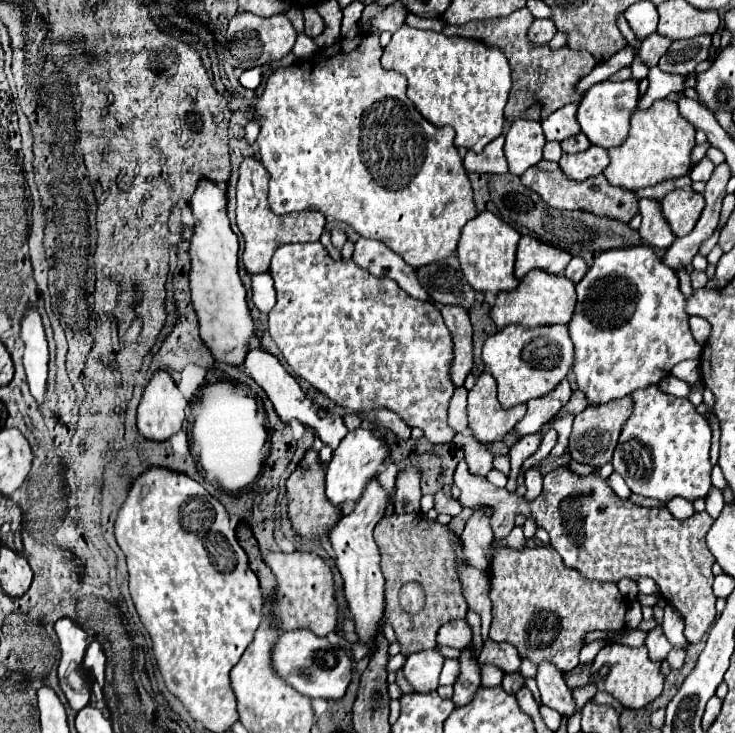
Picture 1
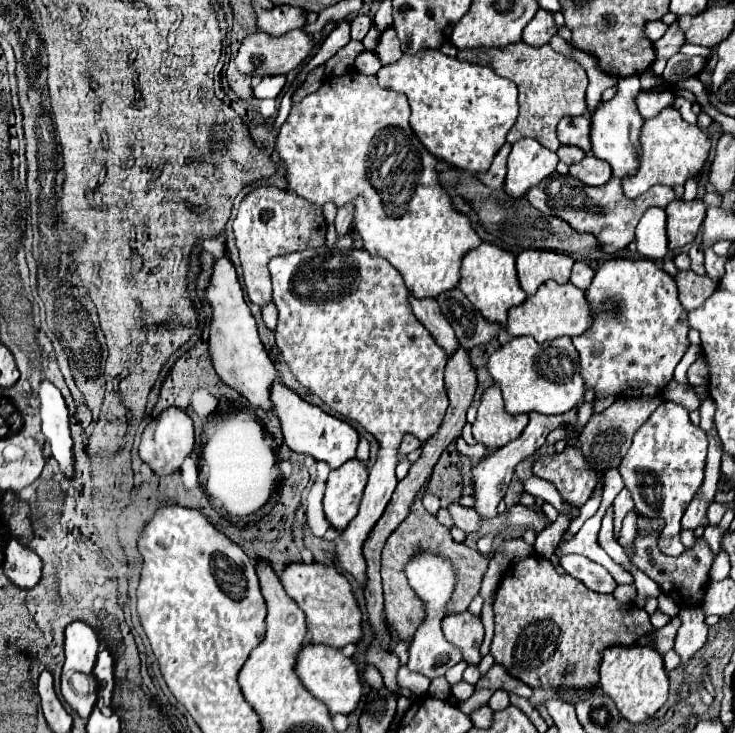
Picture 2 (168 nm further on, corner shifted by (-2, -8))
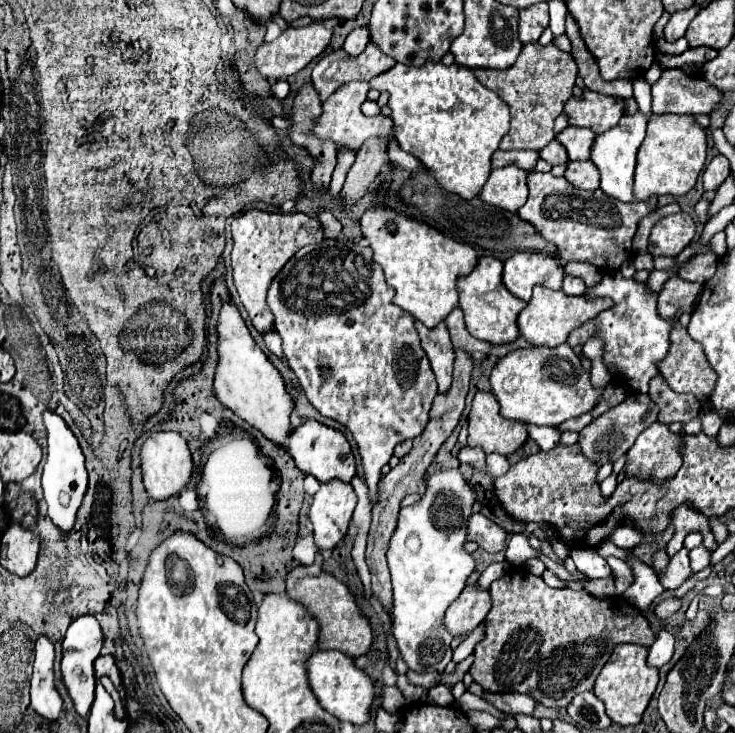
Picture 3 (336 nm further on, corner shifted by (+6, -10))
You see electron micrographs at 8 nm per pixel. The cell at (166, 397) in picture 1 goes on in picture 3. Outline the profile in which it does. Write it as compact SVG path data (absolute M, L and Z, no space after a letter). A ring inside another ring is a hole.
M157 431L149 439L145 439L145 443L141 445L141 451L139 451L139 461L141 461L139 467L143 473L145 489L147 489L149 497L155 501L167 499L167 497L179 493L189 483L189 477L193 473L193 461L191 461L187 441L181 433L175 433L175 431Z

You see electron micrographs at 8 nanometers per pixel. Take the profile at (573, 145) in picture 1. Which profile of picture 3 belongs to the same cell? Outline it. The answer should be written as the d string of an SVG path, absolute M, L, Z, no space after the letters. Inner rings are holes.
M551 141L539 155L541 155L541 159L545 159L549 165L565 165L565 163L569 161L565 147L563 147L561 143L557 143L557 141Z

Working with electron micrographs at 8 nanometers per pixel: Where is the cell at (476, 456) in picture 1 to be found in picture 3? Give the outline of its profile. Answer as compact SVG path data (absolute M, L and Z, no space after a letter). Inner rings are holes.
M585 413L585 415L579 415L577 419L567 419L565 423L561 423L561 427L557 427L559 431L581 431L587 423L591 423L593 417L591 413Z

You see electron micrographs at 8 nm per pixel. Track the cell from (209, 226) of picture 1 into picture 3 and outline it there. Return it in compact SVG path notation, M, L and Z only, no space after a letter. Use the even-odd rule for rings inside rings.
M231 301L221 305L219 319L217 319L217 339L219 339L217 341L219 361L215 367L217 399L225 407L235 411L241 419L245 419L249 425L259 429L267 439L285 447L289 431L293 429L291 423L293 399L283 385L281 373L273 367L267 355L257 347L239 309Z

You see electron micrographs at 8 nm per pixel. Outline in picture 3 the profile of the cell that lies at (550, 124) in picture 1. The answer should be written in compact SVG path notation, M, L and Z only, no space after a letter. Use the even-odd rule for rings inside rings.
M565 127L561 133L557 133L557 141L567 149L571 161L589 159L593 139L595 133L585 127Z

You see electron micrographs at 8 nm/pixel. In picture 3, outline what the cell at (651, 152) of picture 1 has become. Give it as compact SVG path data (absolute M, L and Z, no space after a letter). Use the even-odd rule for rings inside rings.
M653 115L647 125L647 137L639 147L633 195L643 201L651 195L685 195L693 189L705 163L707 135L693 115Z

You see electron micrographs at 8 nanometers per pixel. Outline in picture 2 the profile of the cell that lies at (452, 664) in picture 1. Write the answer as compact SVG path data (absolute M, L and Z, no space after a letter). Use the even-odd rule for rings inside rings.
M461 681L461 683L457 683L457 685L453 685L453 687L451 687L453 697L457 697L459 701L469 699L469 697L473 695L473 691L475 691L475 687L473 687L473 685L469 685L469 683L465 683L465 681Z

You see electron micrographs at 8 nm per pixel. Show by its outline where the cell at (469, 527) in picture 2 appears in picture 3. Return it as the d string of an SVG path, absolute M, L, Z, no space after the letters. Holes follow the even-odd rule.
M473 513L467 523L467 541L475 541L489 553L497 553L505 545L505 529L489 521L481 513Z

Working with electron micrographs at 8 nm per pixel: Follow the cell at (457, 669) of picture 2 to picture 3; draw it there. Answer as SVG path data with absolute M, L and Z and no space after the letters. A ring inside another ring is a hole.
M439 684L428 692L428 703L439 706L450 706L455 702L451 689Z

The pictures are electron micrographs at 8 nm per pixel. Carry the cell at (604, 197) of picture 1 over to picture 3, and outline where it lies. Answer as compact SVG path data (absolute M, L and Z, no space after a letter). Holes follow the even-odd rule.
M531 173L529 175L529 199L517 211L521 219L535 225L535 229L553 241L559 249L559 263L569 261L591 263L603 271L615 271L621 267L623 259L631 257L631 239L635 235L637 223L657 207L657 197L621 203L605 195L601 189L583 191L567 183L563 177L553 177L551 173Z

